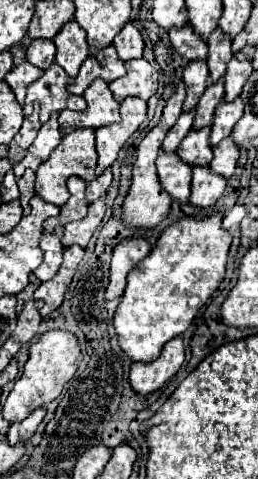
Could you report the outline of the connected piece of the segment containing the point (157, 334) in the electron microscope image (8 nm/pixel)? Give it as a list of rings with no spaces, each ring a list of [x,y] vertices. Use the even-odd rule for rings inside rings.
[[[211,212],[207,218],[181,218],[179,222],[167,226],[163,234],[159,236],[155,248],[149,252],[147,258],[143,258],[127,276],[127,288],[121,296],[121,304],[115,312],[113,326],[119,336],[119,346],[125,350],[125,354],[131,360],[151,362],[161,354],[161,348],[171,338],[179,336],[189,328],[193,318],[197,316],[197,310],[215,294],[215,290],[225,280],[225,266],[227,256],[231,248],[233,236],[221,226],[223,212]]]

